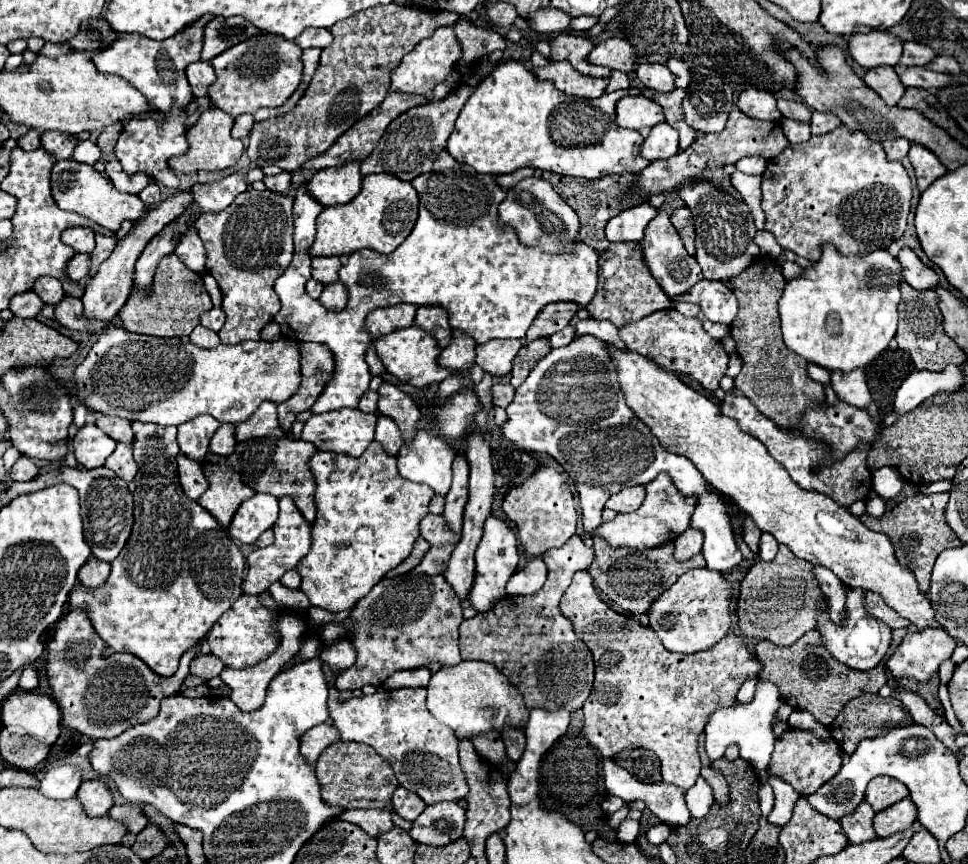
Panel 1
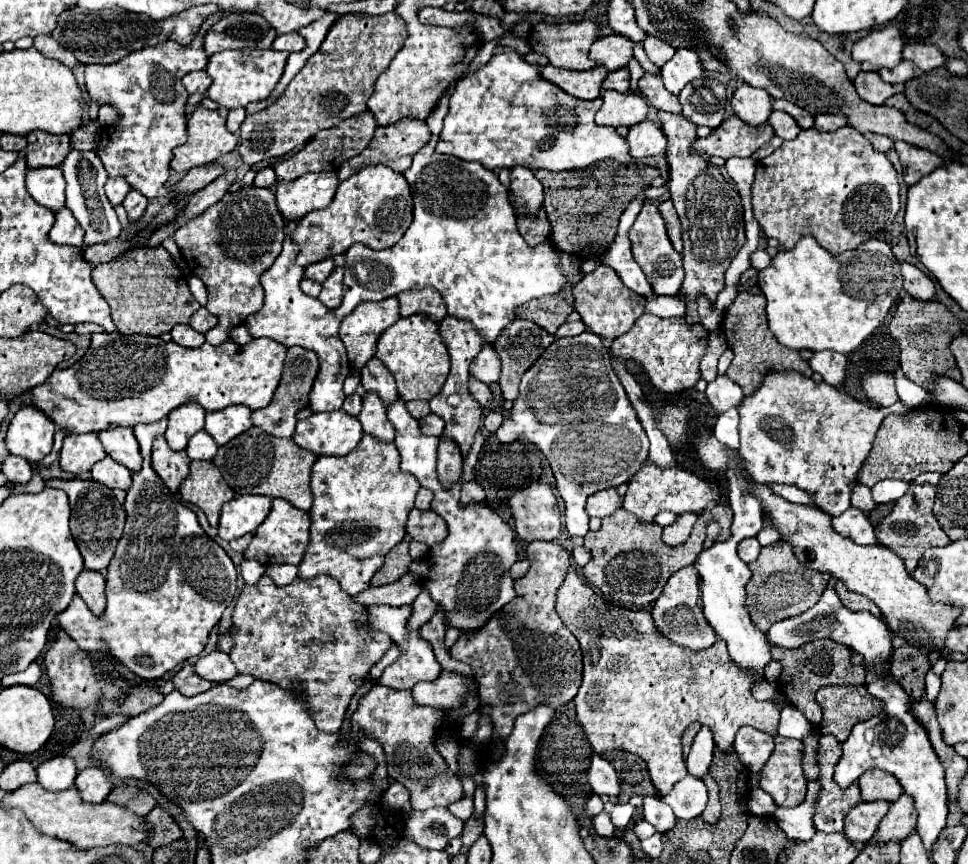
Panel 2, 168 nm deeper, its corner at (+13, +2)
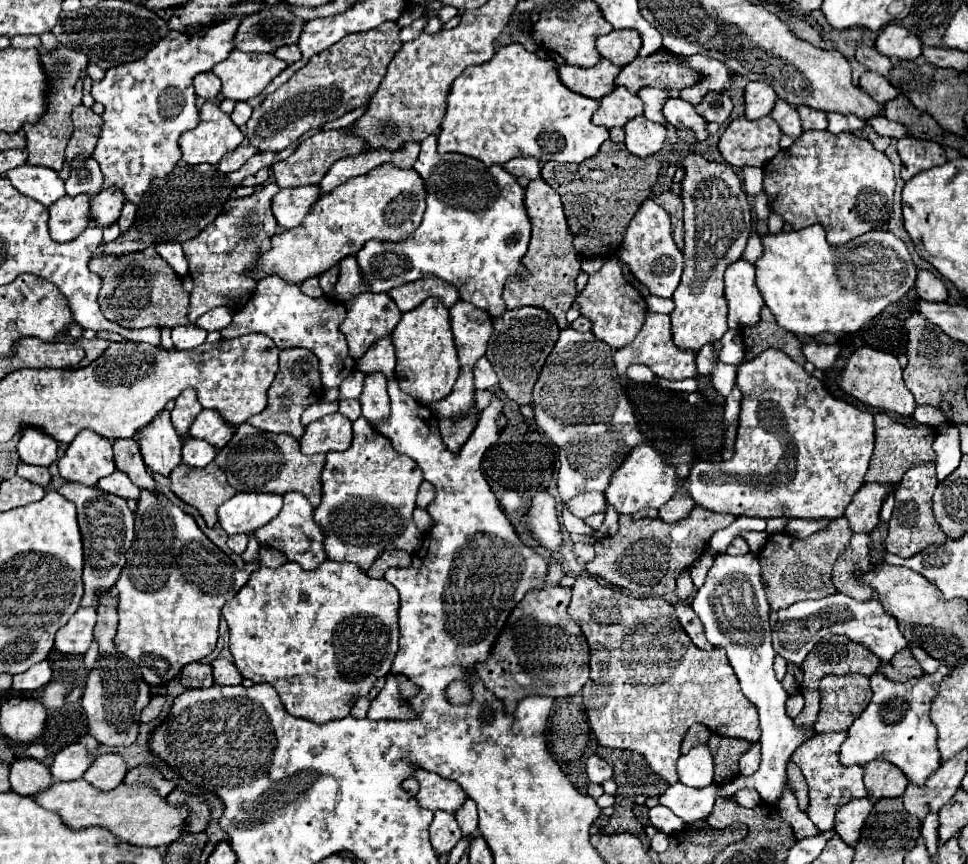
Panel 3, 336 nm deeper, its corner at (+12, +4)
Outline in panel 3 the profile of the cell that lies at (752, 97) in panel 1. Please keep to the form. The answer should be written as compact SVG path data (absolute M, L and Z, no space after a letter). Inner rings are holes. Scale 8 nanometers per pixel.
M749 82L745 88L745 118L759 120L767 116L775 106L775 92L769 88L769 84L761 82Z

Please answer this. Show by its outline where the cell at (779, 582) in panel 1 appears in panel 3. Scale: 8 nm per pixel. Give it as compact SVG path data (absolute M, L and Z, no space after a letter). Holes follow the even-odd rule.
M843 516L833 520L829 528L815 532L805 540L795 540L783 532L773 534L757 554L761 564L761 582L771 610L783 610L801 600L817 600L833 594L835 586L831 582L831 570L835 560L847 548L851 536L853 532Z

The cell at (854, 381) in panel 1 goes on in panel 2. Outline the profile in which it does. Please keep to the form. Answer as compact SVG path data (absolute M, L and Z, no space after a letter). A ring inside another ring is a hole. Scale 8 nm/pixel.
M822 350L820 354L814 354L810 358L810 368L818 372L826 384L830 386L840 386L846 376L846 356L836 354L832 350Z

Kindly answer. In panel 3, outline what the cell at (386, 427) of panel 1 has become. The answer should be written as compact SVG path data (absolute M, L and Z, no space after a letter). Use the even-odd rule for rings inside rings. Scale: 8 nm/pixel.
M367 376L359 402L363 408L363 418L369 424L383 422L389 416L389 396L385 376Z

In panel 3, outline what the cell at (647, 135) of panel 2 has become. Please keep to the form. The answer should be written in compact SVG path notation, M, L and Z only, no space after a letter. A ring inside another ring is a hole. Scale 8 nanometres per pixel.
M637 116L625 124L625 146L633 156L645 158L659 152L665 136L665 126L649 122L645 120L645 116Z

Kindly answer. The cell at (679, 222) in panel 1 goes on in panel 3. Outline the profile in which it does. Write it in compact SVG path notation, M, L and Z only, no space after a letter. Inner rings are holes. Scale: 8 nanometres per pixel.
M663 192L659 196L653 196L653 200L667 210L667 214L671 216L671 228L673 228L673 240L677 244L677 248L683 248L683 204L681 198L675 196L673 192Z

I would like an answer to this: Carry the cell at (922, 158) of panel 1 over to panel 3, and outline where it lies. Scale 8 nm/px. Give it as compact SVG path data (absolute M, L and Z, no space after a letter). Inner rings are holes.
M901 138L897 140L897 150L903 160L903 170L901 170L903 180L911 180L915 174L947 162L945 150L937 142L929 140Z

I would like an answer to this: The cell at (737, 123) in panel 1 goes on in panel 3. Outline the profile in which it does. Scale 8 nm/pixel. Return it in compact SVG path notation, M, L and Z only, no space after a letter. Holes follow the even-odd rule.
M771 116L761 120L735 118L719 140L719 152L731 166L765 166L779 150L781 130Z

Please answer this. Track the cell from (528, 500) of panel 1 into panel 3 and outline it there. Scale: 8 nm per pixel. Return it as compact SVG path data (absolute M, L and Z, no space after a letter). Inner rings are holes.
M541 490L533 496L531 508L527 512L527 530L543 548L551 552L559 550L563 540L561 524L555 508L555 498L547 490Z

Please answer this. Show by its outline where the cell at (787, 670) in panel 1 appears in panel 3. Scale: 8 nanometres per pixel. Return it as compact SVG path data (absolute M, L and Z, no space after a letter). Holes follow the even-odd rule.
M827 636L825 640L821 640L803 660L801 664L801 672L803 672L803 682L799 684L799 692L805 696L805 706L799 712L799 716L793 720L797 728L801 728L803 732L813 734L813 724L819 716L819 702L817 702L817 686L821 682L823 676L835 674L835 676L845 676L845 674L863 674L863 676L871 676L877 670L877 656L873 656L867 648L861 648L861 644L853 644L847 636Z

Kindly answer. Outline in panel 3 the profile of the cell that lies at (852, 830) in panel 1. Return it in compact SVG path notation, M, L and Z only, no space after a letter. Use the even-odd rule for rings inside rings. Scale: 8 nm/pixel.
M841 732L815 734L807 742L803 742L797 748L797 752L793 754L793 758L791 758L801 768L803 776L807 778L807 784L809 784L809 808L807 808L807 816L811 818L811 822L821 832L833 830L835 814L837 814L837 810L843 804L847 804L853 798L869 796L867 790L865 790L865 786L863 786L863 768L861 766L849 766L849 768L845 768L839 762L839 746L843 742L845 742L845 734L841 734Z

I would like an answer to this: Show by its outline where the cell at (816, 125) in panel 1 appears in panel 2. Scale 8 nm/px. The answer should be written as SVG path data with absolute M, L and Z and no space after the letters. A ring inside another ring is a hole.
M818 114L816 124L814 124L814 128L822 130L822 132L834 132L842 126L846 126L844 114Z

